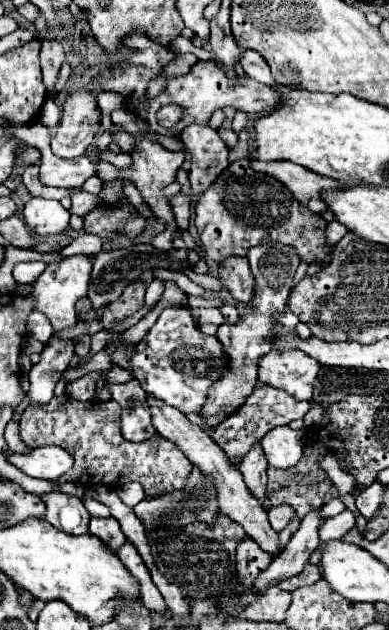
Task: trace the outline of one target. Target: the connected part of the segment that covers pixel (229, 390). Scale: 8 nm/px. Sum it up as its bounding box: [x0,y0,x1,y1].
[200,243,300,429]

